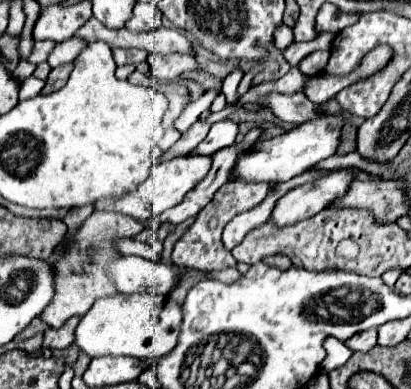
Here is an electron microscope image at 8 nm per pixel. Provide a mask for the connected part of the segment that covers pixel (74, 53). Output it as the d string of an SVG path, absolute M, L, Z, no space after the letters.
M77 36L71 38L71 40L67 40L67 42L55 44L55 48L53 48L53 52L49 54L47 62L49 62L51 68L61 66L61 64L69 64L69 62L73 62L73 60L79 56L79 52L81 52L85 46L87 46L87 42L85 42L83 38L77 38Z

